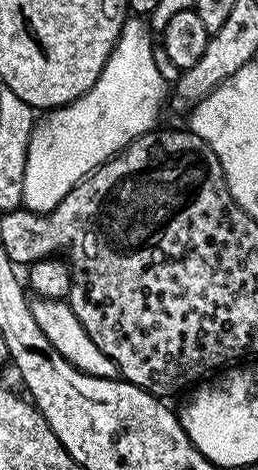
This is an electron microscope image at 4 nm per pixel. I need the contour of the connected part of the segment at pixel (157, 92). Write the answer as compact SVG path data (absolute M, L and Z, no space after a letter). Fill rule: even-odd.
M129 17L92 88L66 107L47 112L32 129L26 153L26 177L22 177L23 206L46 215L87 175L123 151L139 135L153 130L160 119L170 85L154 62L154 40L145 20Z

